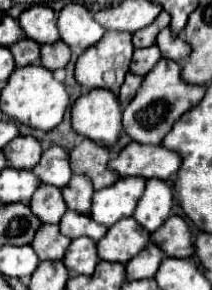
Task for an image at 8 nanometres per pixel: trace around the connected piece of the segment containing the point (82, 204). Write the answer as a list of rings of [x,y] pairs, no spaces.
[[[72,176],[72,182],[68,182],[68,186],[62,188],[62,198],[68,210],[76,210],[80,214],[90,212],[92,194],[94,194],[92,182],[90,178],[84,178],[84,176]]]

